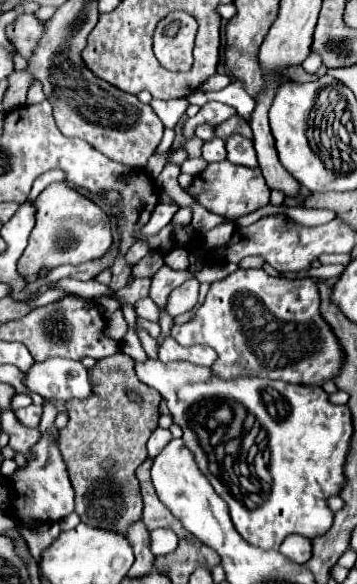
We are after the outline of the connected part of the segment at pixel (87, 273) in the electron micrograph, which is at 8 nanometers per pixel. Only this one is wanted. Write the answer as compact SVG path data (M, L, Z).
M118 239L118 242L114 242L111 246L111 252L107 252L106 256L102 256L100 260L86 262L86 264L80 264L80 266L60 266L60 268L54 268L44 278L28 282L26 292L34 292L39 287L48 286L50 282L58 282L62 278L74 278L74 280L92 280L92 278L96 278L98 272L102 272L104 268L112 266L112 260L119 252L120 242L120 239Z

